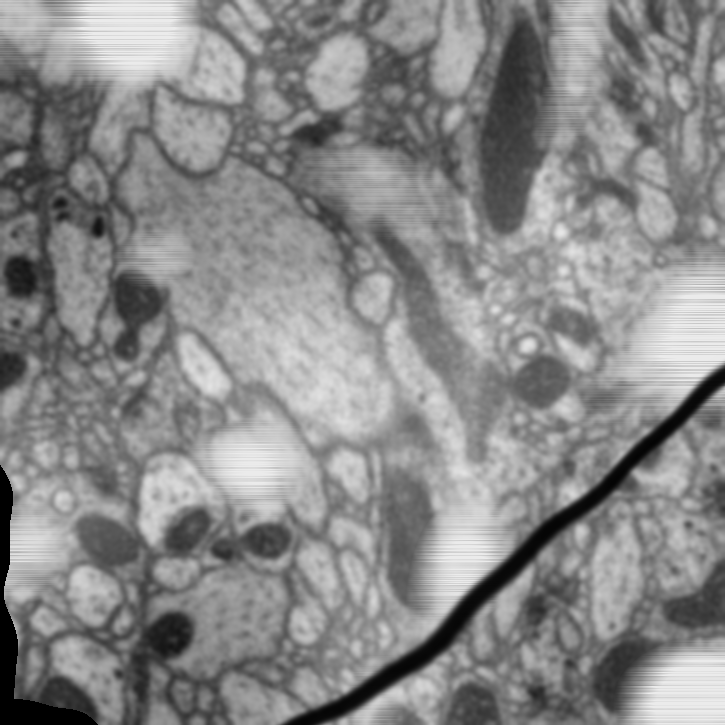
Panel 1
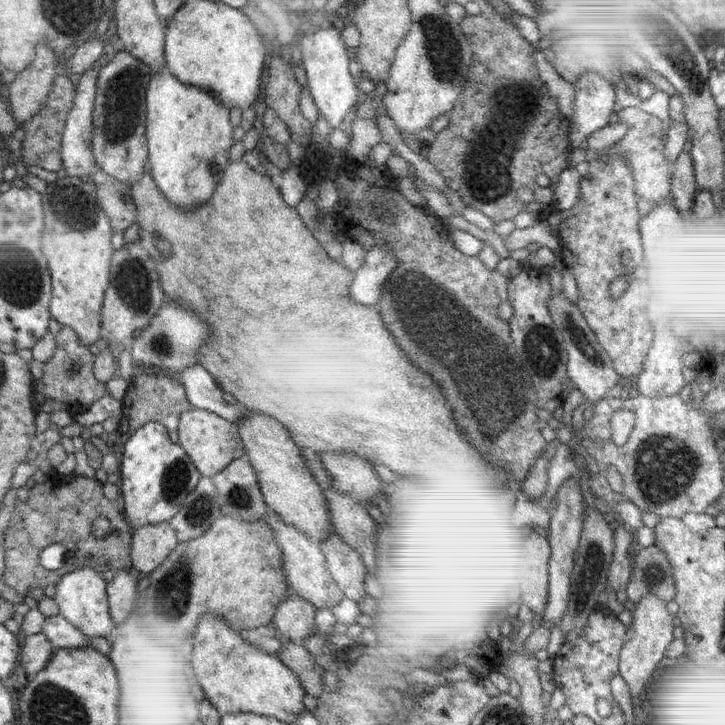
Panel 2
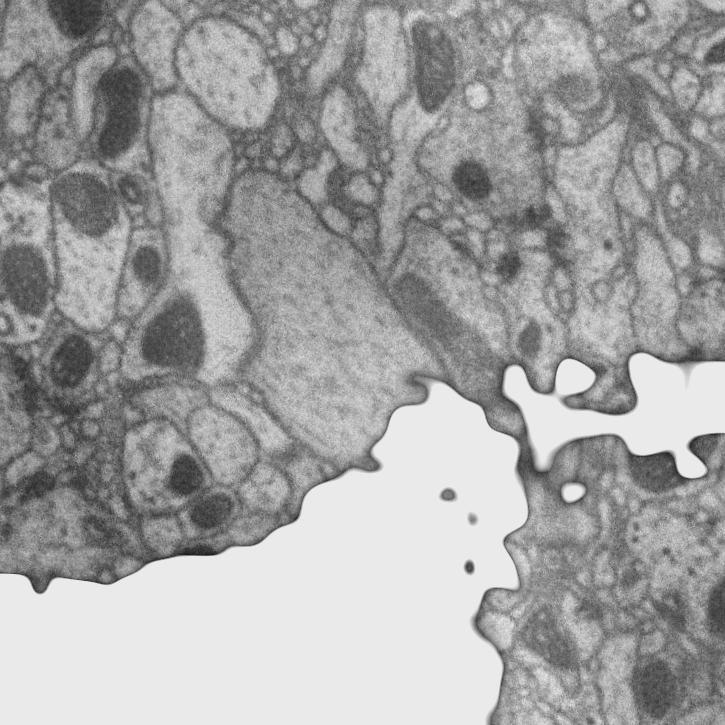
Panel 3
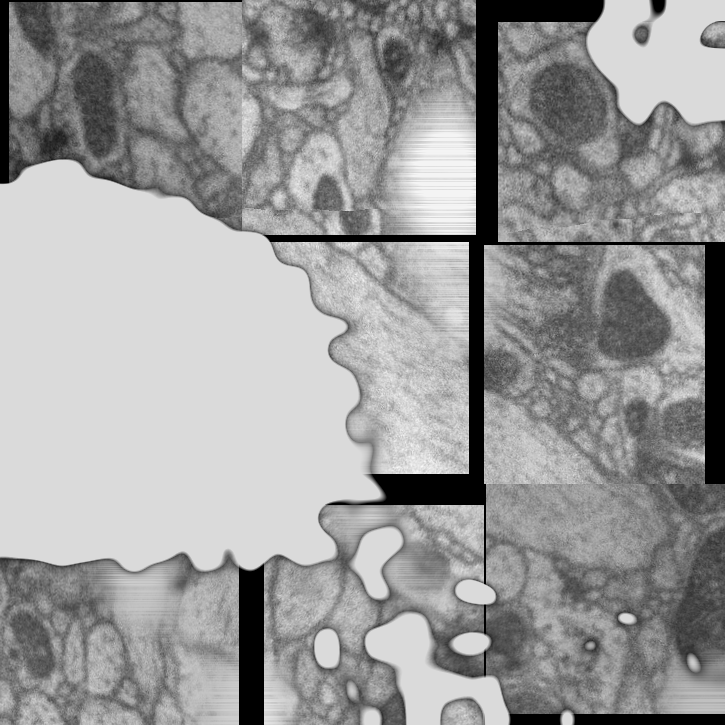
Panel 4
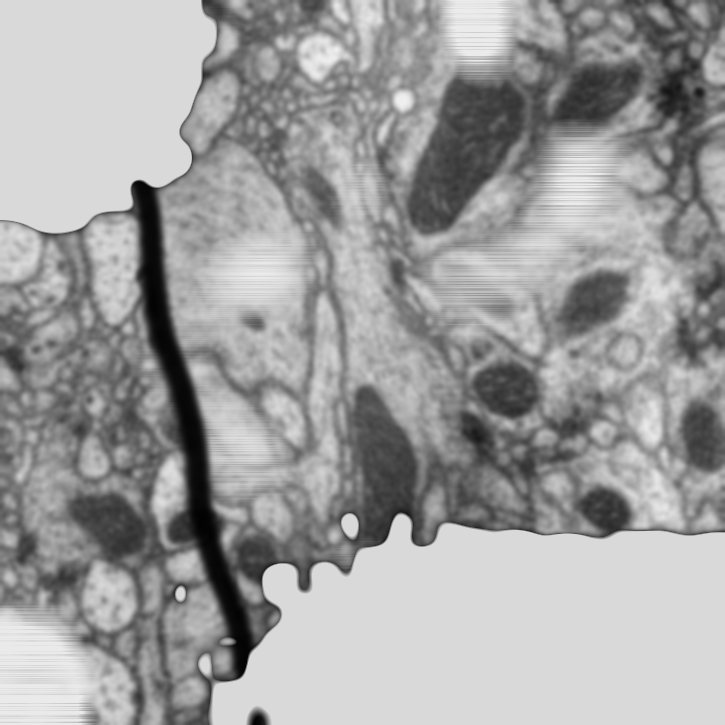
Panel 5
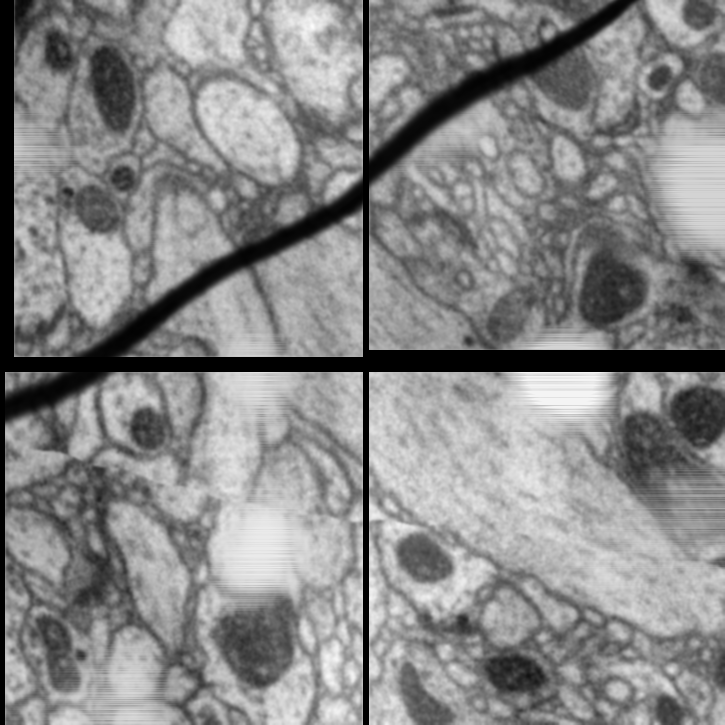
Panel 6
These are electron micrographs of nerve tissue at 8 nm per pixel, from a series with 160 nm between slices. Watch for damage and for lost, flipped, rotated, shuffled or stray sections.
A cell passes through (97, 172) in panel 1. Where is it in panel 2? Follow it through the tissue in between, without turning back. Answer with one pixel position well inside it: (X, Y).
(76, 140)

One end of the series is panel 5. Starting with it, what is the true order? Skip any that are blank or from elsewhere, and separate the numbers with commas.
5, 1, 2, 3, 4, 6

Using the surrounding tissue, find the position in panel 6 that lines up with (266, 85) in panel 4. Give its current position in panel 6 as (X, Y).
(285, 85)

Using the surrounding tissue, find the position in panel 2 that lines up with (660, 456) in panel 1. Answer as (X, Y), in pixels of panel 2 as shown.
(678, 477)

